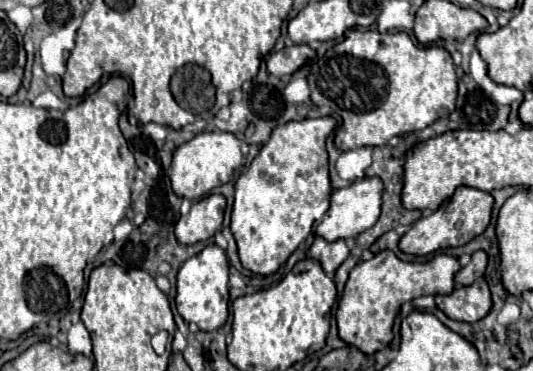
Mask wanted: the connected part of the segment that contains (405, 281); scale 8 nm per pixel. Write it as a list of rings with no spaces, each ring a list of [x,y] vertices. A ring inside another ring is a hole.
[[[380,251],[368,261],[360,261],[346,281],[342,299],[338,301],[338,331],[340,339],[358,347],[366,355],[384,349],[392,341],[392,325],[404,301],[412,301],[422,295],[446,295],[454,289],[454,275],[460,263],[452,255],[436,255],[426,263],[402,261],[392,251]]]

